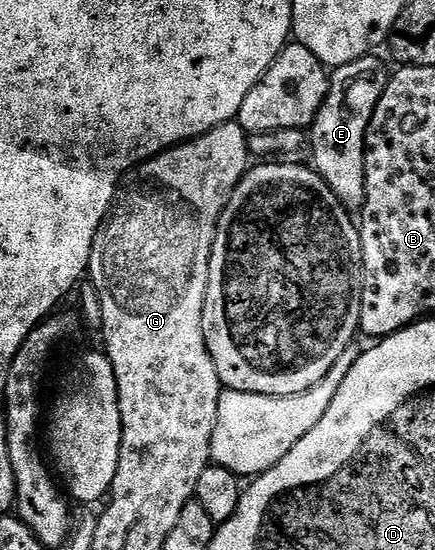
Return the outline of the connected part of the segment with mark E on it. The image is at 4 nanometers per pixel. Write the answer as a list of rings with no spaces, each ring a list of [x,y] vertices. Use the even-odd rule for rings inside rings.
[[[374,54],[364,55],[330,72],[331,88],[309,128],[309,151],[315,154],[314,170],[352,213],[362,212],[365,201],[365,137],[373,113],[387,88],[389,70]],[[311,134],[311,135],[310,135]]]

